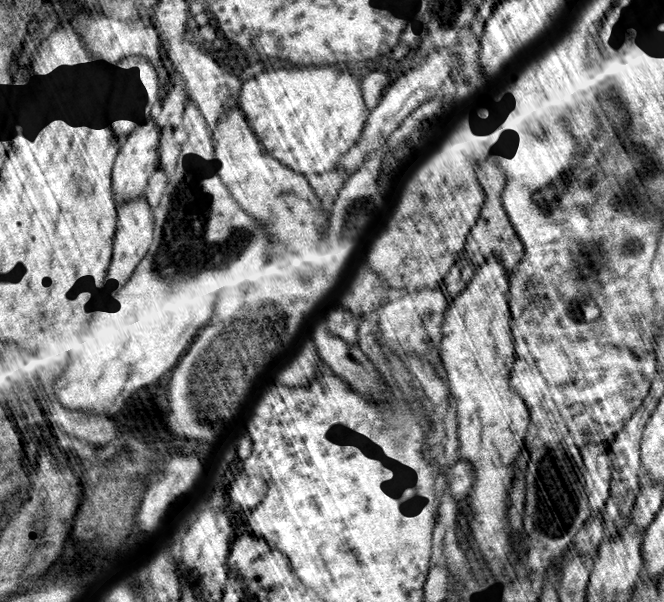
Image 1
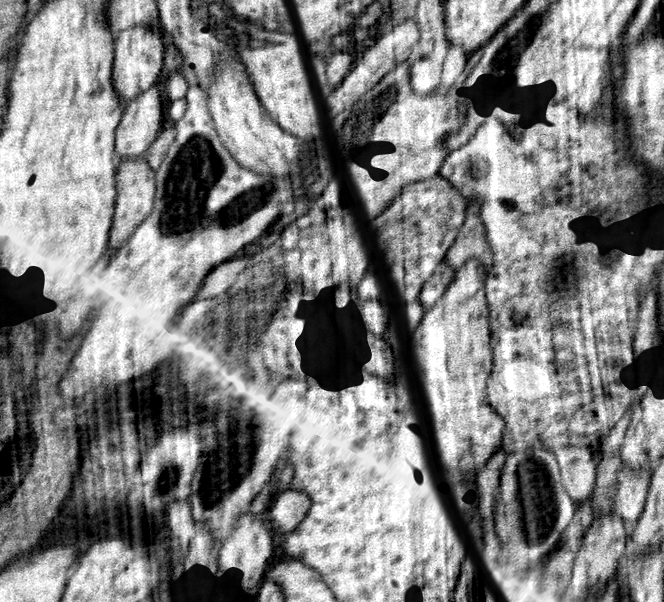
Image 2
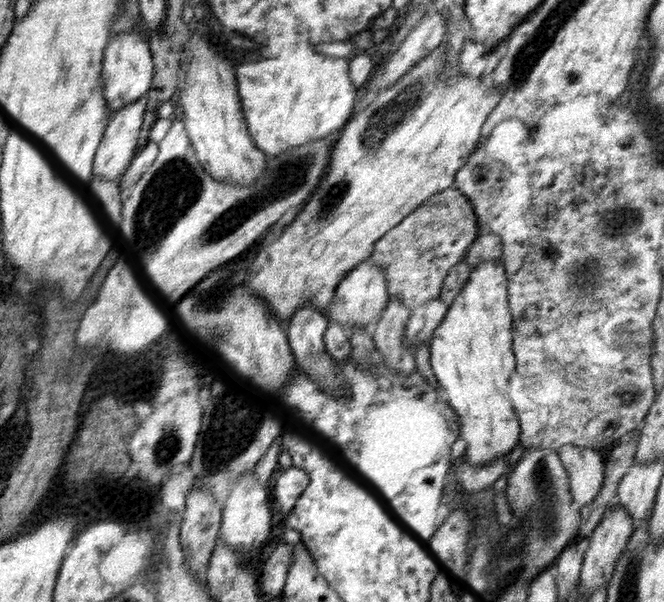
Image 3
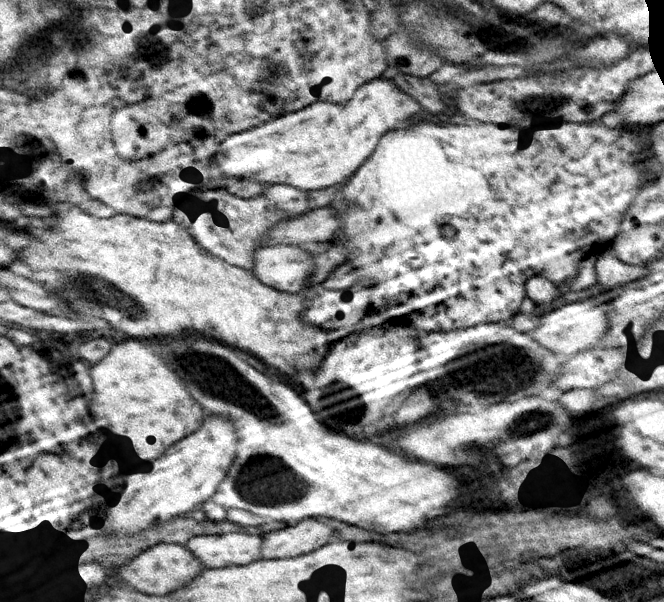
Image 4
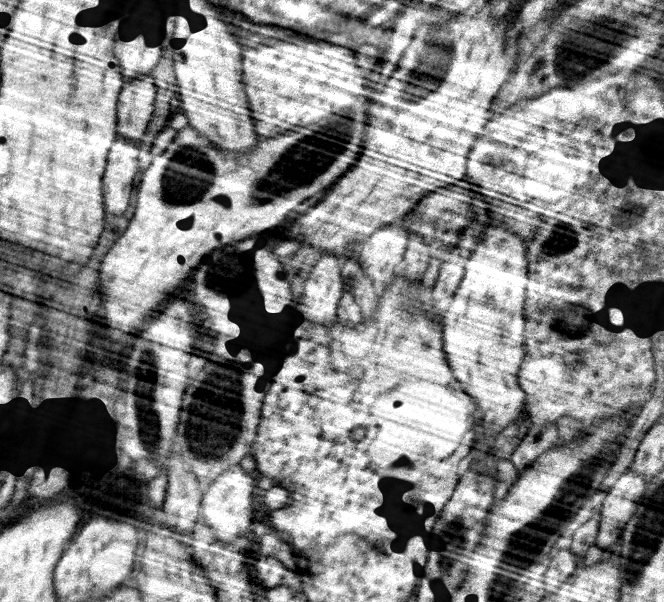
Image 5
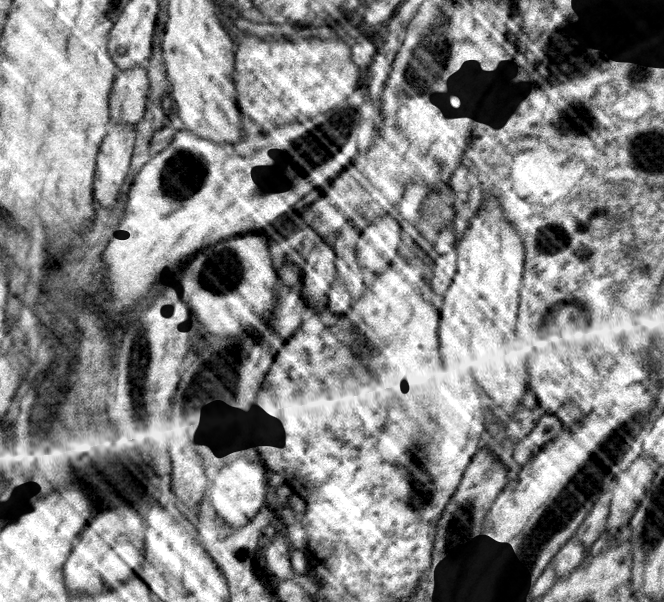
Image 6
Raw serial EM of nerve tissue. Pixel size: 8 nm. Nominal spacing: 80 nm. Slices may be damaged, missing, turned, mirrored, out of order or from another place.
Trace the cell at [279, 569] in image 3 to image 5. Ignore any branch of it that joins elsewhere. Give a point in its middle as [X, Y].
[270, 571]

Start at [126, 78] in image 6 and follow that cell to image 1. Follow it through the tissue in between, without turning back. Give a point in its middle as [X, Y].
[137, 160]

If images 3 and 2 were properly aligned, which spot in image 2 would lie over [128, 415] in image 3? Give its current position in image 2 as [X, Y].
[132, 431]

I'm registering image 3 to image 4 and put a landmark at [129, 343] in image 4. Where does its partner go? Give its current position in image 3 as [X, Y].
[353, 103]

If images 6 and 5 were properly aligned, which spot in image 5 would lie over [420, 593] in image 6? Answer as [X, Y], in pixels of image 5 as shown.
[413, 594]

